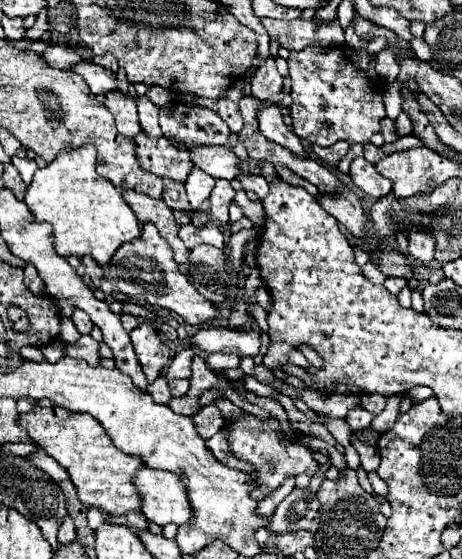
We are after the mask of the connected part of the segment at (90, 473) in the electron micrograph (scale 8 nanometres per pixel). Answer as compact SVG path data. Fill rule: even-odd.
M49 402L45 406L37 406L29 414L21 414L19 424L29 432L35 444L39 444L69 472L77 488L77 496L87 508L97 506L109 514L127 514L131 510L141 510L141 496L133 492L133 476L145 466L143 460L137 460L135 456L123 454L119 448L115 448L105 428L101 428L93 416L69 412Z

